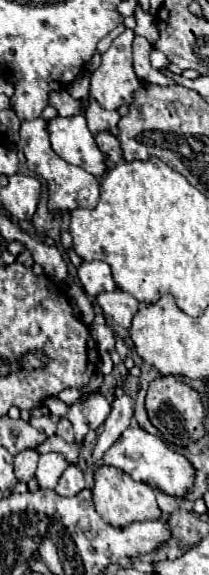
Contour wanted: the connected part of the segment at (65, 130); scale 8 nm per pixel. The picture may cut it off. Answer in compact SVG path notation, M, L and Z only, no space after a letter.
M55 115L47 121L47 133L53 151L67 163L83 167L87 173L101 177L105 173L103 153L97 149L91 131L87 129L83 115L61 117Z

